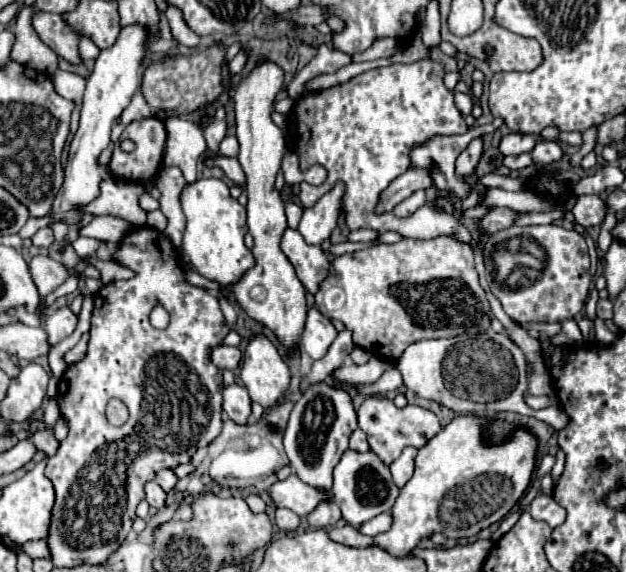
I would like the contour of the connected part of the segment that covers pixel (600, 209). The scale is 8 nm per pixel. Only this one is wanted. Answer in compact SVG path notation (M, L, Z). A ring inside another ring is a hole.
M581 195L577 199L577 205L573 207L573 215L577 223L581 223L583 227L591 227L603 223L607 209L609 209L607 201L601 199L599 195Z

